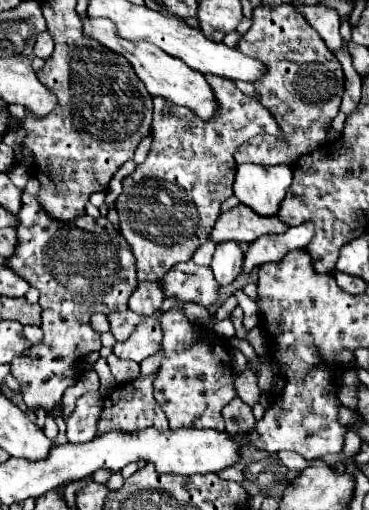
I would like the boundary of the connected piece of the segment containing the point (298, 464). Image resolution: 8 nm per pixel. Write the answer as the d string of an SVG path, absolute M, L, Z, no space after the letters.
M282 450L278 452L282 464L288 468L288 470L304 470L304 466L308 464L308 460L304 460L298 452L288 452L288 450Z

